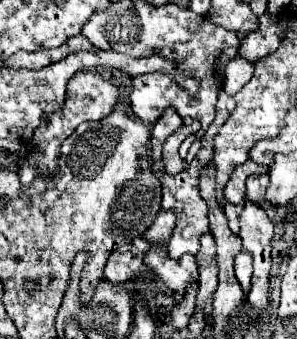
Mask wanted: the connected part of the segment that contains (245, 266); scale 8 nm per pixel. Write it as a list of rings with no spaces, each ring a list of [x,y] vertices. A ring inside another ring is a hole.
[[[240,252],[236,256],[234,272],[236,272],[236,278],[238,278],[244,294],[248,294],[250,292],[250,280],[252,280],[252,258],[250,258],[250,254]]]

